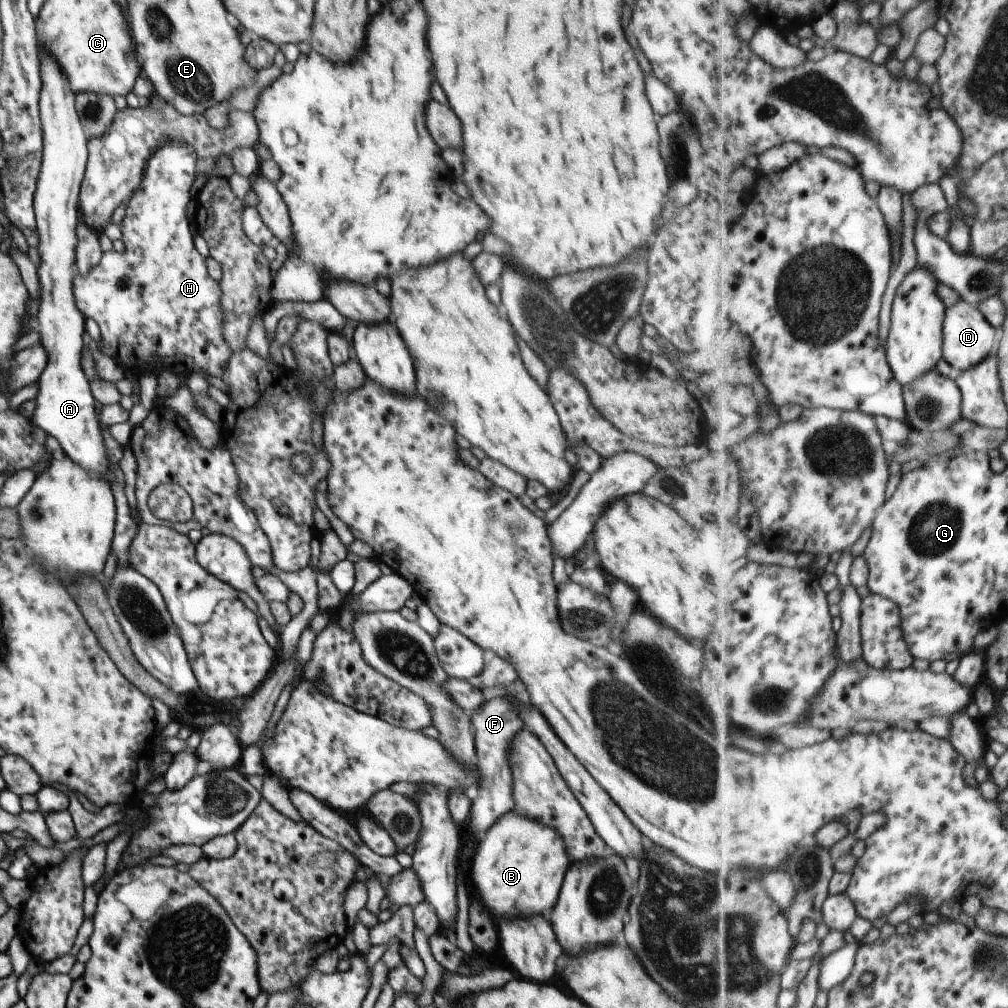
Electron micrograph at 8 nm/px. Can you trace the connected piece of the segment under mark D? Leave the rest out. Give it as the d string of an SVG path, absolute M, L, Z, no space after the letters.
M964 299L960 304L948 307L945 324L945 360L952 366L954 375L968 372L986 362L990 356L994 356L992 350L996 344L996 334L996 326L986 318L979 306Z

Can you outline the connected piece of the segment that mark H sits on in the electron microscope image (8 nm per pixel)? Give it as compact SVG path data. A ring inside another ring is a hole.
M172 140L170 144L166 143L160 150L156 150L154 154L150 157L150 160L146 162L146 170L144 170L144 178L142 178L142 184L140 188L132 194L130 202L127 204L126 216L120 224L120 230L122 231L122 240L124 242L124 252L121 253L111 253L103 254L98 266L94 266L90 270L88 276L78 276L74 275L74 298L76 298L76 306L80 310L85 318L92 318L96 321L100 329L100 342L97 346L91 345L83 348L81 354L81 365L86 378L89 382L94 382L94 380L100 380L96 370L94 370L94 356L95 350L102 352L106 356L110 356L113 361L120 366L122 371L128 372L132 371L135 373L136 377L140 379L142 374L150 373L158 377L160 374L166 370L176 374L180 378L185 378L190 376L190 374L201 374L204 380L208 380L207 376L222 378L224 374L224 368L230 358L234 356L234 352L228 348L228 344L224 342L224 336L222 336L222 324L224 324L224 312L220 308L220 296L222 296L222 290L220 290L220 284L218 281L214 280L208 274L208 269L206 268L206 259L198 253L194 247L194 238L192 237L192 229L188 220L188 214L186 214L186 208L188 208L188 202L190 202L190 188L194 184L194 178L196 178L196 152L190 144L186 142L180 142L180 140ZM155 358L158 358L158 364L154 365Z

